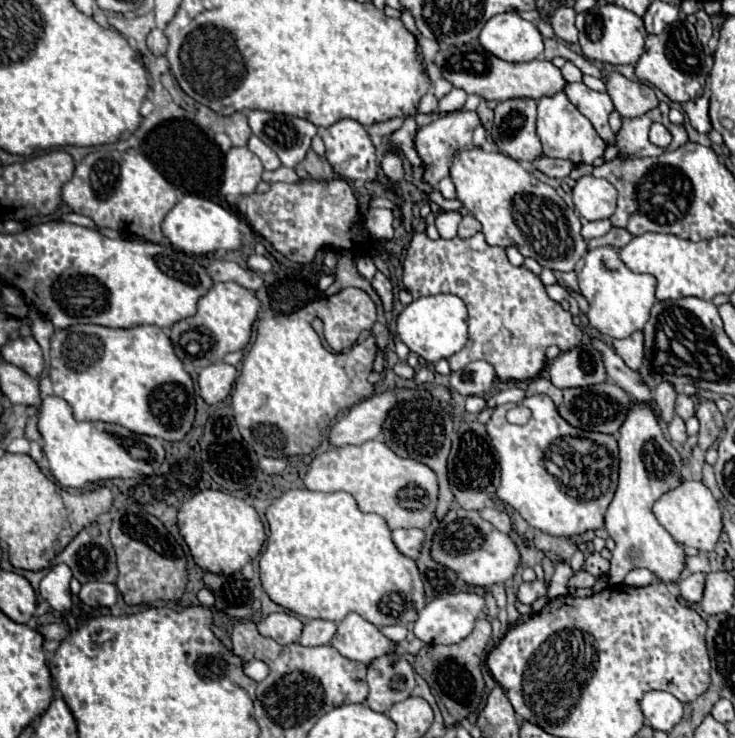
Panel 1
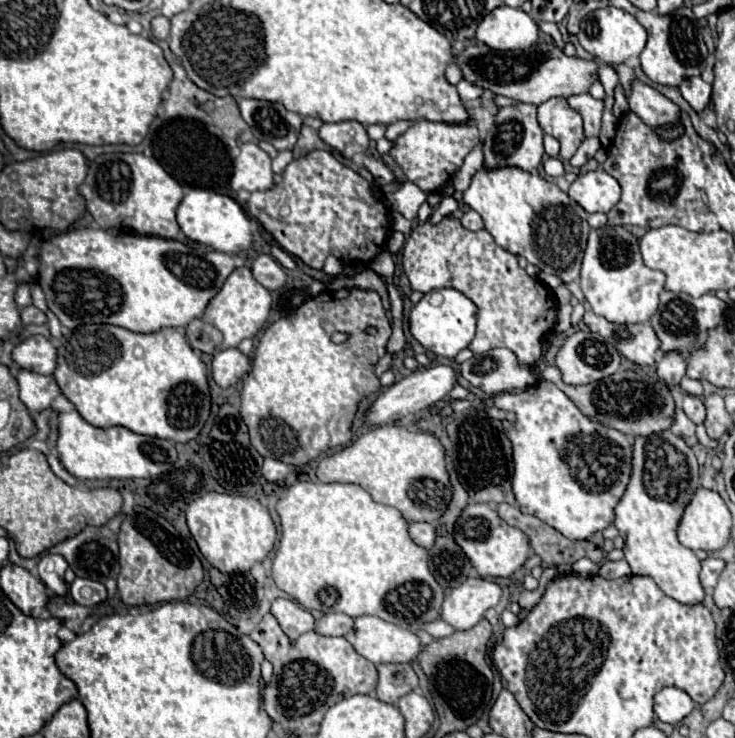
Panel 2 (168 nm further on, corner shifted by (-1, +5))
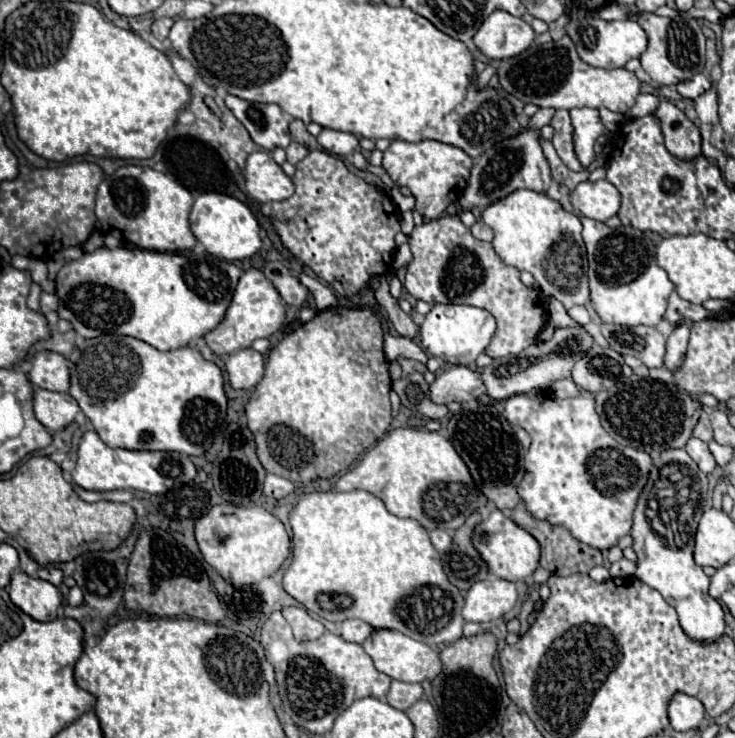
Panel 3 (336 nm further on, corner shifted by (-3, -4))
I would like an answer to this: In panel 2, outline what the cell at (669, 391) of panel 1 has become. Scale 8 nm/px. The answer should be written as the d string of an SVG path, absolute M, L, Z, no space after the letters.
M677 352L663 354L657 362L657 376L661 380L665 380L667 386L677 386L681 382L681 378L685 376L685 370L687 370L687 362Z

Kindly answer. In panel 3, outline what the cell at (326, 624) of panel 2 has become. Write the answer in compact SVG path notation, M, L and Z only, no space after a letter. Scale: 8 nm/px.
M349 619L341 623L341 637L353 643L363 643L367 639L367 635L371 635L373 627L369 623L363 623L359 619Z

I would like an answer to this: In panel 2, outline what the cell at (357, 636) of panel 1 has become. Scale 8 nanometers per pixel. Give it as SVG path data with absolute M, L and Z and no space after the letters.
M369 614L355 618L353 630L345 638L357 654L373 664L411 662L421 650L417 634Z

